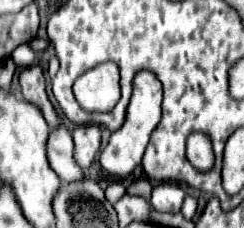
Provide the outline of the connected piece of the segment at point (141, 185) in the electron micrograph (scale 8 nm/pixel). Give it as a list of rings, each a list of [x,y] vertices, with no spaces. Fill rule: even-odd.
[[[139,178],[137,182],[129,184],[129,194],[139,194],[143,198],[151,198],[151,190],[153,190],[153,182],[147,178]]]

